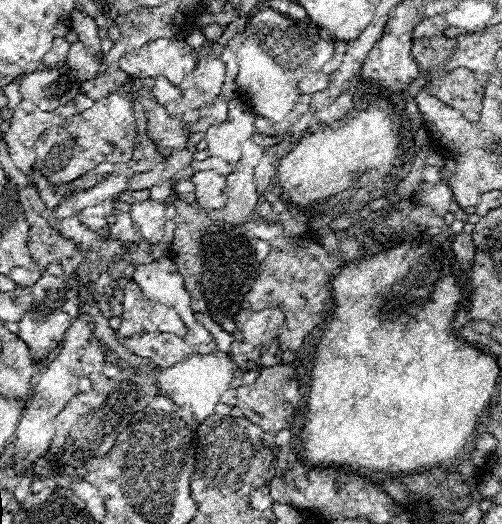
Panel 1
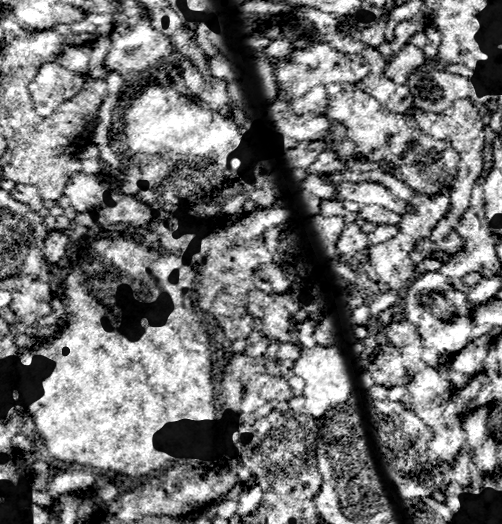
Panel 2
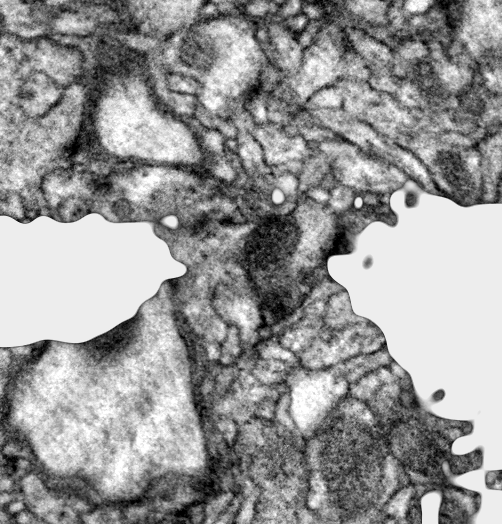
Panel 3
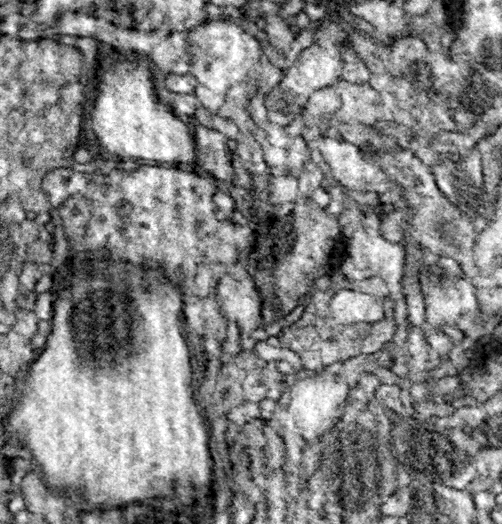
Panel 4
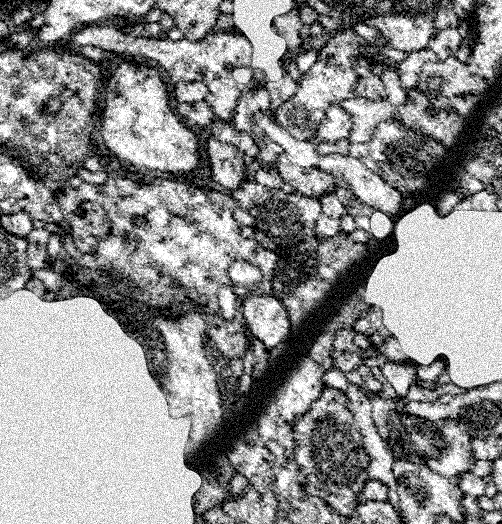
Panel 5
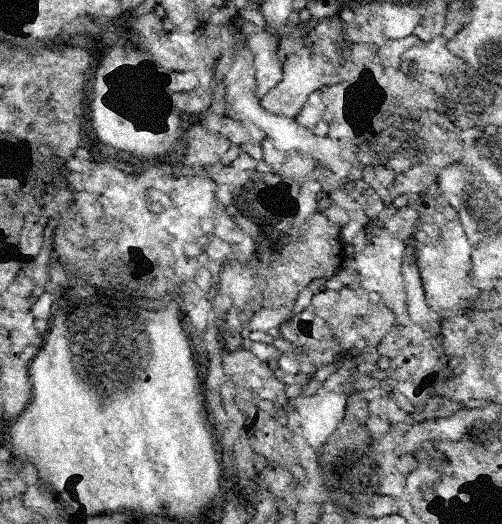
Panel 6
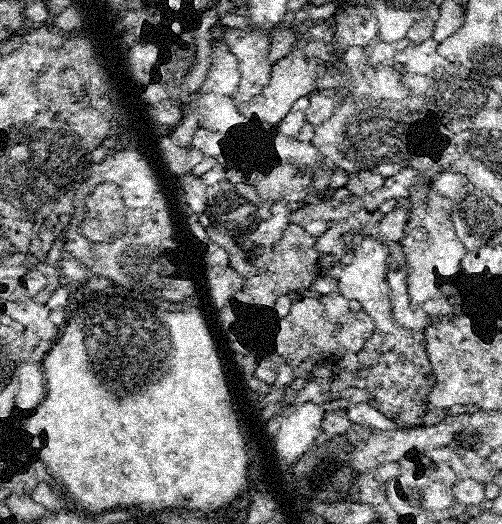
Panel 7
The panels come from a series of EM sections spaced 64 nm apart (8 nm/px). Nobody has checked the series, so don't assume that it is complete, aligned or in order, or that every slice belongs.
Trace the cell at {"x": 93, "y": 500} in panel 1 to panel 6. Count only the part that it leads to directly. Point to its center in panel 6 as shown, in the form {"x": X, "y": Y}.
{"x": 383, "y": 506}

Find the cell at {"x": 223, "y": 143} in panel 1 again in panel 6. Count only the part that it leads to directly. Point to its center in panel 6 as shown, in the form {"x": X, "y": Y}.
{"x": 290, "y": 167}

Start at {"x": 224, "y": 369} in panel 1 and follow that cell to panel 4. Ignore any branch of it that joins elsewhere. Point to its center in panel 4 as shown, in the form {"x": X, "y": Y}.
{"x": 316, "y": 400}

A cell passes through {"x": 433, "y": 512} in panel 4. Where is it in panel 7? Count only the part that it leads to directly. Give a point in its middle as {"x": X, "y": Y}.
{"x": 413, "y": 492}

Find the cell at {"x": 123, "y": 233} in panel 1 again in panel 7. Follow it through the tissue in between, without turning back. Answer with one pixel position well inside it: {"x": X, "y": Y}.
{"x": 391, "y": 230}

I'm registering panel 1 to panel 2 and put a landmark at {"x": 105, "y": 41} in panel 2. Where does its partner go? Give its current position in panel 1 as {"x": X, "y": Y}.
{"x": 416, "y": 49}

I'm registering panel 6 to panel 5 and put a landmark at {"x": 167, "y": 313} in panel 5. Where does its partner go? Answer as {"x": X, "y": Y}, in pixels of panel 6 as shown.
{"x": 148, "y": 295}

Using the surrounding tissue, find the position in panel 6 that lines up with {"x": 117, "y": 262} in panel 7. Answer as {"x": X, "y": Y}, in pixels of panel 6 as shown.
{"x": 100, "y": 269}

